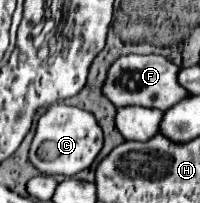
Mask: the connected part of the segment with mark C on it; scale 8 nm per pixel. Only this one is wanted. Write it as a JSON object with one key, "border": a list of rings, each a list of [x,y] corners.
{"border":[[[52,104],[38,120],[36,136],[30,146],[30,160],[44,174],[74,176],[76,172],[88,168],[94,162],[102,146],[104,132],[90,112],[68,104]]]}

